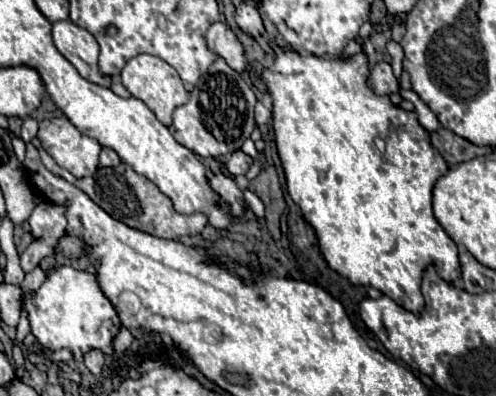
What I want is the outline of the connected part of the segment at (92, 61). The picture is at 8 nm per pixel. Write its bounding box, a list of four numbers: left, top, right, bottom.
[53,21,111,87]

